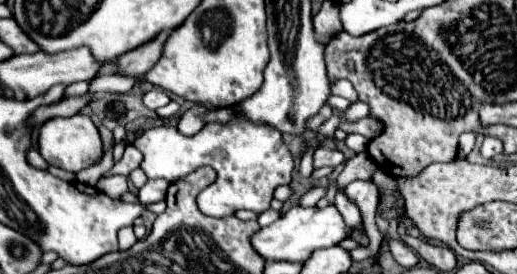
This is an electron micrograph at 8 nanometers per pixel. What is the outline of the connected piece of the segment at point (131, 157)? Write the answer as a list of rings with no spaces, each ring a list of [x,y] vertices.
[[[128,144],[121,161],[119,161],[111,171],[108,171],[103,176],[108,177],[116,174],[129,175],[135,167],[141,165],[141,159],[143,159],[143,157],[141,157],[139,150],[133,144]]]

